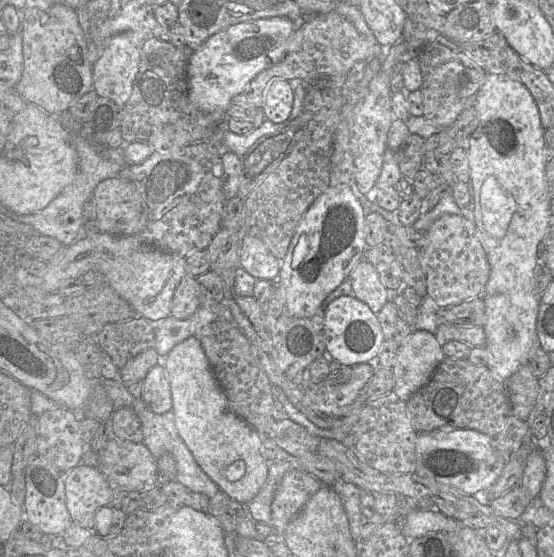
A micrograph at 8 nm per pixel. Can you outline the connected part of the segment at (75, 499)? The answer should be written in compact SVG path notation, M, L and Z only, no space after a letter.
M80 463L64 474L64 486L66 506L72 521L96 534L94 516L99 508L110 505L111 497L111 487L102 471Z

